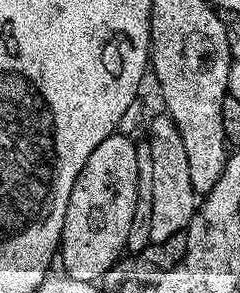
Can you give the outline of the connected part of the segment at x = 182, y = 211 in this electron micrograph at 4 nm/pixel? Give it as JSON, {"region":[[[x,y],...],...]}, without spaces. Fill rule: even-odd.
{"region":[[[165,115],[150,121],[148,144],[152,151],[152,227],[151,242],[166,241],[172,235],[183,232],[194,217],[196,194],[192,187],[192,177],[188,175],[188,157],[180,131],[176,131],[174,120]]]}

